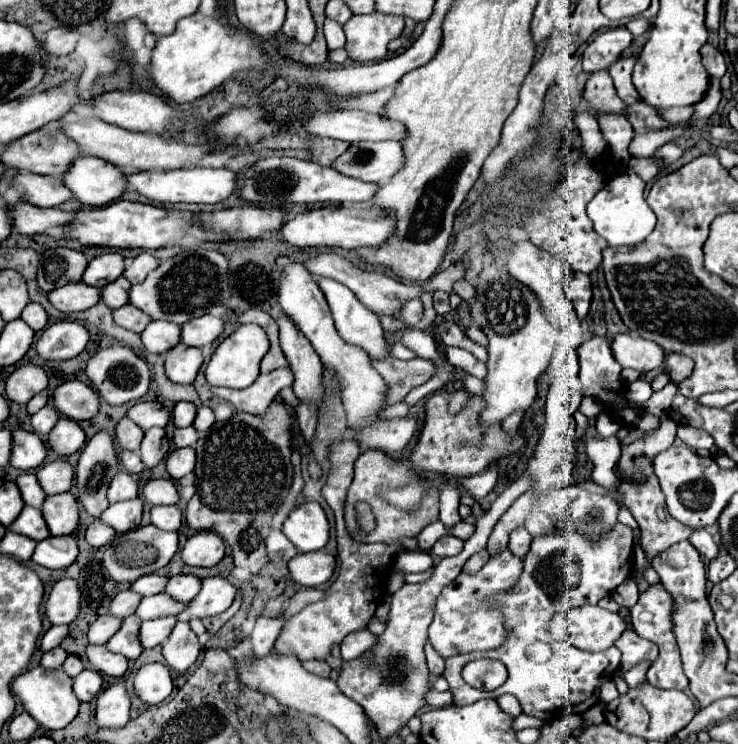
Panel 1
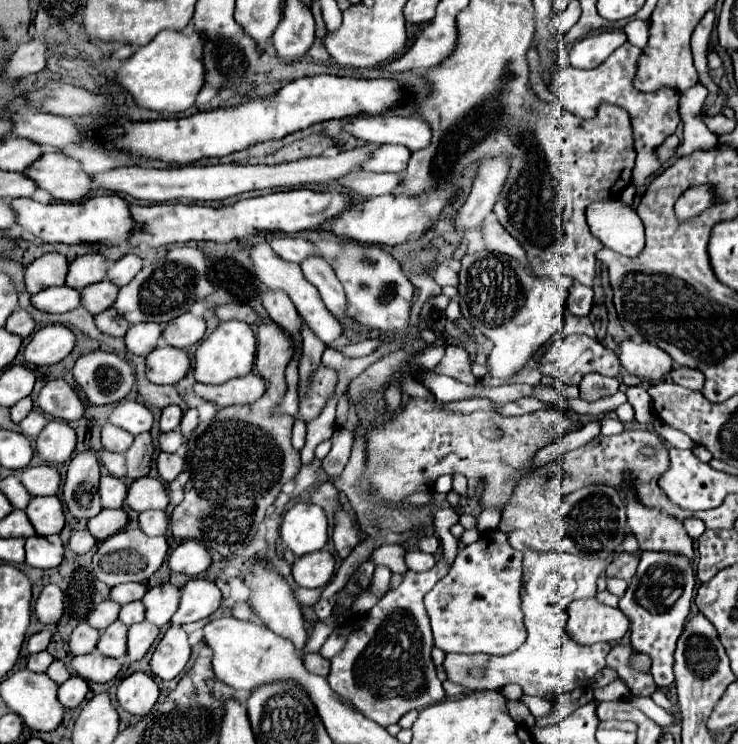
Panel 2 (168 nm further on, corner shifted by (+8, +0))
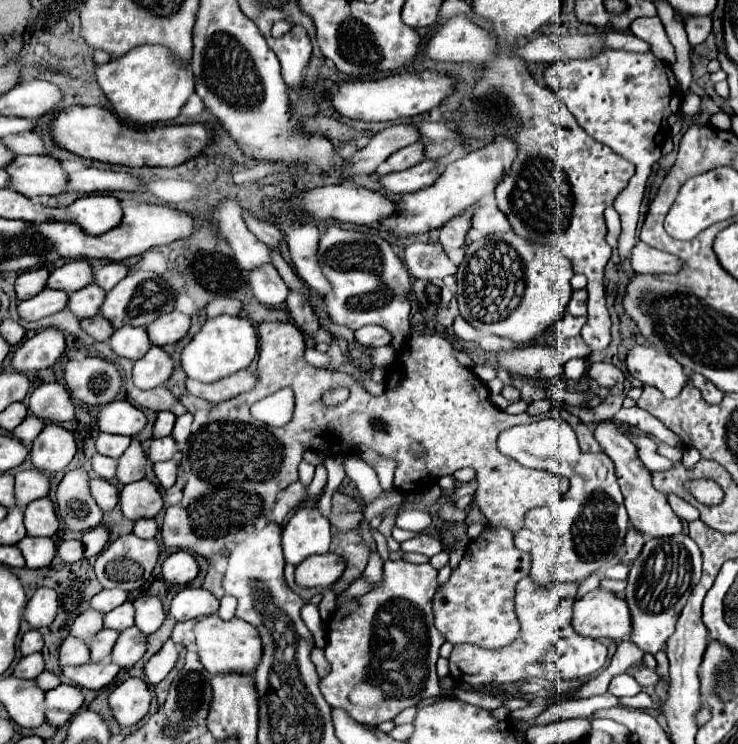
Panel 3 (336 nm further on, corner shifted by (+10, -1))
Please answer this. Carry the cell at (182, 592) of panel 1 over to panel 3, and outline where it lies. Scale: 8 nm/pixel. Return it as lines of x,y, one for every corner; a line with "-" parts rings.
142,596
142,598
134,600
134,610
136,610
134,626
146,636
154,634
162,626
164,616
166,616
162,602
156,596

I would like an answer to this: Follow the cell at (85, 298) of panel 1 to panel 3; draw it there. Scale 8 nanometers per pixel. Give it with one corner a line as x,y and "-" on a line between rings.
44,288
34,298
18,302
18,316
22,320
32,322
32,320
40,320
40,318
52,316
52,314
64,310
66,304
68,304
68,294
66,292

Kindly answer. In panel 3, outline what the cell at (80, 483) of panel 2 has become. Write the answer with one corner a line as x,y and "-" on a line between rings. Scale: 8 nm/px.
80,468
68,472
56,490
58,512
72,532
88,532
102,522
102,510
90,496
88,482
88,472

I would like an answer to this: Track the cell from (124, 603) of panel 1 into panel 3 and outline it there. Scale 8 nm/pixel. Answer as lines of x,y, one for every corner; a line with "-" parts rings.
86,610
82,612
74,624
70,626
70,636
78,638
78,640
90,640
92,636
96,636
100,630
104,628
102,624
102,614
96,612
96,610

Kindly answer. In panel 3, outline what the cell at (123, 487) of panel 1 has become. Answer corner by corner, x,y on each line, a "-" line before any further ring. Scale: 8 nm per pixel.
94,478
90,482
90,492
96,504
102,508
102,512
110,512
118,504
118,490
114,484
102,478

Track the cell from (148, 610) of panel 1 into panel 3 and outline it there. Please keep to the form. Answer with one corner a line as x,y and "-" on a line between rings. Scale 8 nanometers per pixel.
124,602
122,606
110,610
104,614
104,628
112,628
112,630
126,630
134,624
134,610
130,602

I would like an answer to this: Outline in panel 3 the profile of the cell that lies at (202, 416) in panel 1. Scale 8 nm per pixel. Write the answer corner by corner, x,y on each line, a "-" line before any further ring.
190,412
178,416
178,418
176,418
176,424
174,424
174,430
172,430
172,438
174,438
176,442
186,440
186,438
190,436
190,424
192,424
192,414
190,414

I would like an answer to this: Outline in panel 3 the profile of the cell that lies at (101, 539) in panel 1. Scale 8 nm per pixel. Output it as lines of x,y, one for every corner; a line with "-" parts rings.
66,540
58,546
58,552
56,552
64,562
78,562
82,560
84,556
84,548
82,548
82,542
80,540

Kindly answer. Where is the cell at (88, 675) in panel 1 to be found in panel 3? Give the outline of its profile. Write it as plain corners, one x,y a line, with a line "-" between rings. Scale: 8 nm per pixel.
60,684
46,692
46,724
64,726
84,704
84,694
74,684

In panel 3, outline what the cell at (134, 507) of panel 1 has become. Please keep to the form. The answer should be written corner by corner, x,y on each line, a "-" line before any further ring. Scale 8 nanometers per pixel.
100,524
96,530
88,530
82,536
82,544
84,544
84,558
94,558
98,556
104,546
108,542
108,530
104,524

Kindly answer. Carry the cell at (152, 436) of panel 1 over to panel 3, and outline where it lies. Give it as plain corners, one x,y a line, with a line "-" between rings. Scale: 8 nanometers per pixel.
132,440
130,448
118,460
116,478
122,484
130,484
130,482
142,480
144,478
144,466
146,466
146,456
142,452
142,446
140,446
138,440

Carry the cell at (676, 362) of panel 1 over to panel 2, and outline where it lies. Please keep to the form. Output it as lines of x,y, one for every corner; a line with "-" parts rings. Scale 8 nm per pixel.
674,365
672,371
668,373
668,379
676,385
682,385
686,389
694,389
694,391
700,391
702,385
704,385
704,377
698,369
692,369
692,367
682,367
682,365

